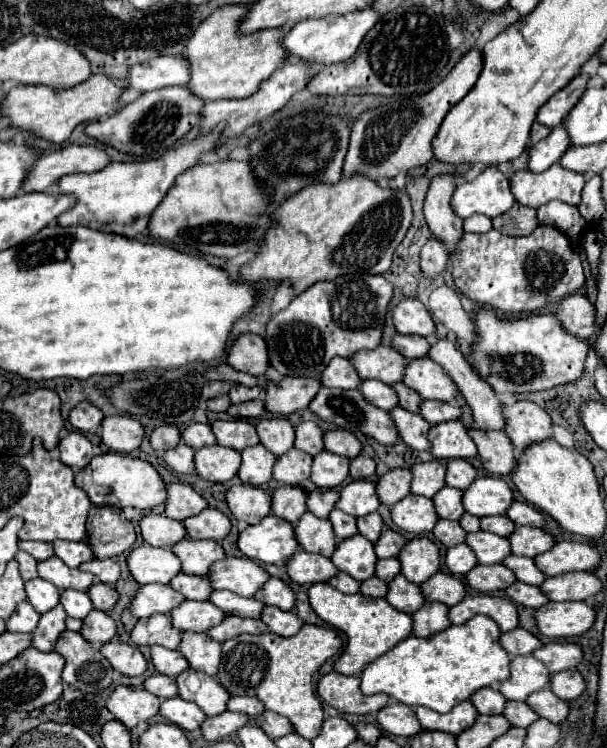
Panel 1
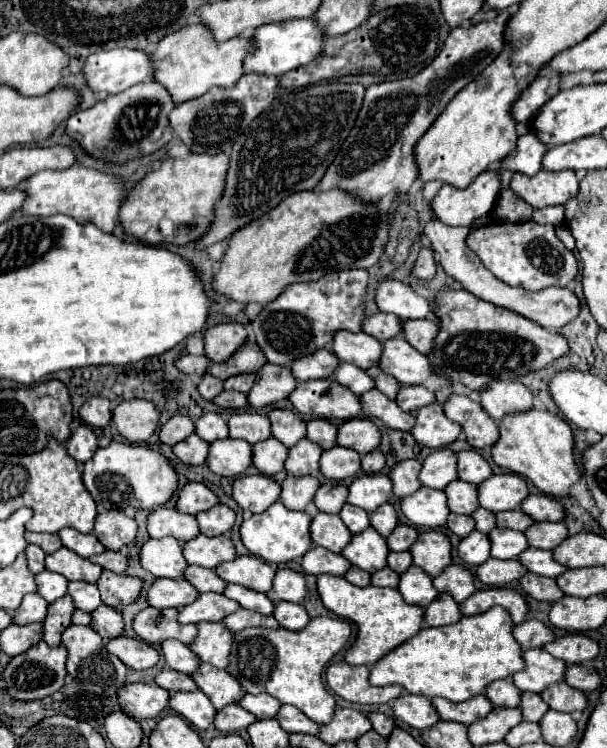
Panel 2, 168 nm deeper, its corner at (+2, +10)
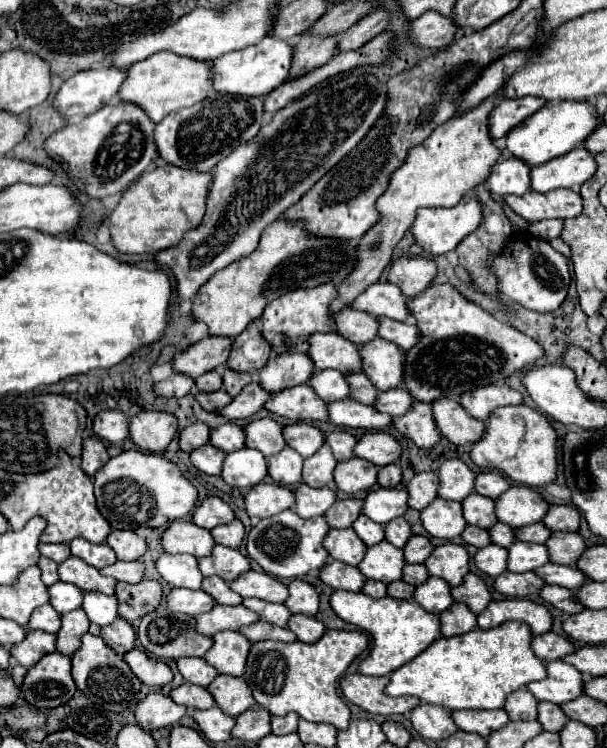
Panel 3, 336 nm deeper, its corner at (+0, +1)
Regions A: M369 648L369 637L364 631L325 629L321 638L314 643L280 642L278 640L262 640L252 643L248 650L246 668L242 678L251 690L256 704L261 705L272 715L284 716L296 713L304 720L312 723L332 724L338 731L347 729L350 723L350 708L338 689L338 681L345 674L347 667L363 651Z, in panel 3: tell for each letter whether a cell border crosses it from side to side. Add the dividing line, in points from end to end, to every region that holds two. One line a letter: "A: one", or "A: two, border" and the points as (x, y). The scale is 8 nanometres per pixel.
A: one

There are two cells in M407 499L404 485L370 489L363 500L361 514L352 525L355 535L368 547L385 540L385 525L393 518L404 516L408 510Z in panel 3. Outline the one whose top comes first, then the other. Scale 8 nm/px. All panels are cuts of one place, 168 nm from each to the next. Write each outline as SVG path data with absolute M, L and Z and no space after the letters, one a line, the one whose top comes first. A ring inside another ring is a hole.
M404 485L396 488L375 486L363 500L361 513L385 527L393 518L403 517L408 510L408 492Z
M361 513L355 522L353 522L352 528L356 536L363 541L366 546L374 546L385 540L384 526L372 522L368 516Z

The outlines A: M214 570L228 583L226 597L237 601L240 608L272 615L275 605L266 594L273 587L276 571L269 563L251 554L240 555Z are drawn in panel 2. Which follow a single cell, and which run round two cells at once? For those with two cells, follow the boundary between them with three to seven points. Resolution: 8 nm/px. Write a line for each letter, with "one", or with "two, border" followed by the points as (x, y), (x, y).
A: two, border (228, 584), (241, 584), (253, 590), (266, 593)

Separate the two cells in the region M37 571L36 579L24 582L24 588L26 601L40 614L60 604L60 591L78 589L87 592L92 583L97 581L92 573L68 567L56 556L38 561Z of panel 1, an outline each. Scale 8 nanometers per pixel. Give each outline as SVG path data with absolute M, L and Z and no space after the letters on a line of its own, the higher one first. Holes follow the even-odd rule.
M51 556L45 561L38 561L37 571L40 579L53 583L60 591L78 589L87 592L92 583L97 581L92 573L68 567L56 556Z
M30 579L24 582L26 601L29 601L35 611L43 614L50 611L55 605L60 604L60 589L55 587L53 583L40 579Z

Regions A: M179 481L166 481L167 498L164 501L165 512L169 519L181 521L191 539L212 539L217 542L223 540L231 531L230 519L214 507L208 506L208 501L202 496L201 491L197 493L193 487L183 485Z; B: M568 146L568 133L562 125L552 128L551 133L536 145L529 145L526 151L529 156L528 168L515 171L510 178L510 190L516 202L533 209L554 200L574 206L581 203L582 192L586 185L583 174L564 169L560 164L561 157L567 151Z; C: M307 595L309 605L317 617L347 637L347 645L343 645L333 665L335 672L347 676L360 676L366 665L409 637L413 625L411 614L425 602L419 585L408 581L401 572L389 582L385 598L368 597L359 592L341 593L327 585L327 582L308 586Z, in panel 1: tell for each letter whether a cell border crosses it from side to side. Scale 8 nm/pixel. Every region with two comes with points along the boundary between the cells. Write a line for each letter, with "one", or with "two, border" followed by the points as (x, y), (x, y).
A: two, border (208, 506), (195, 514), (182, 521)
B: two, border (559, 162), (553, 163), (538, 173), (527, 168)
C: two, border (384, 599), (398, 610), (410, 614)

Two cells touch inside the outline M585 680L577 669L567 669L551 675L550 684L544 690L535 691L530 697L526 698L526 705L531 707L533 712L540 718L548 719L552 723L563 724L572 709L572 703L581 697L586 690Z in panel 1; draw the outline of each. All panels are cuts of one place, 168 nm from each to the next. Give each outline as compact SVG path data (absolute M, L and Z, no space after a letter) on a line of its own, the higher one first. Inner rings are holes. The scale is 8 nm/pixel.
M567 669L551 675L548 689L551 689L559 699L572 704L585 693L585 684L583 676L577 669Z
M548 687L544 690L535 691L535 694L526 698L526 705L531 707L540 718L548 719L548 721L556 724L565 723L572 709L571 703L559 699Z

